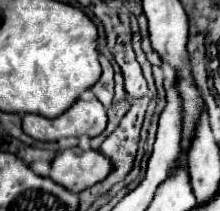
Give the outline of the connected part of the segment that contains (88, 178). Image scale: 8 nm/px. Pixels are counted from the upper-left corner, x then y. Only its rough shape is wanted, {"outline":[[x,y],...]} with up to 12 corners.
{"outline":[[70,147],[50,163],[50,179],[72,193],[100,183],[110,161]]}

